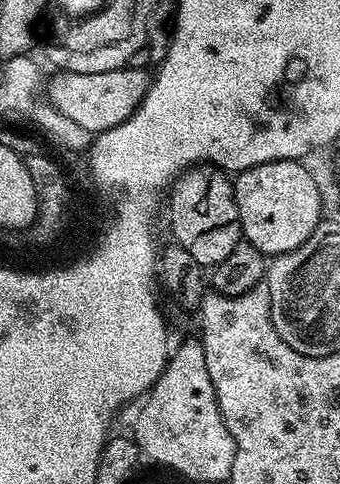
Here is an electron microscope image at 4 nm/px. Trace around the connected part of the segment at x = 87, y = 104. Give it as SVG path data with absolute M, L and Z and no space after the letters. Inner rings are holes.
M129 69L94 74L61 72L54 76L50 86L48 83L47 94L60 114L79 124L79 128L87 128L90 134L96 136L126 122L145 99L151 81L150 71Z

